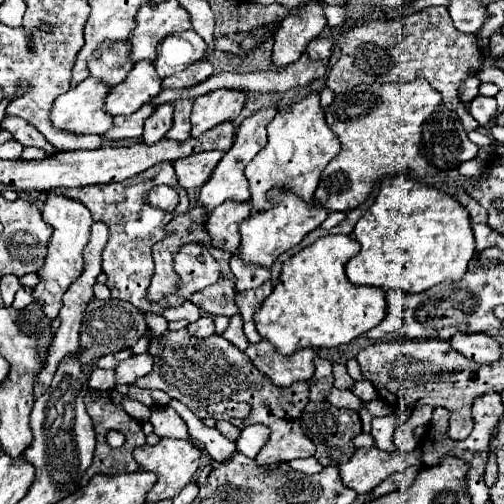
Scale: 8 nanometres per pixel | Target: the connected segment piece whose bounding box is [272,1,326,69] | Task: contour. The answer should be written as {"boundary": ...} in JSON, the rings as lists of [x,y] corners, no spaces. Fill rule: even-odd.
{"boundary":[[[310,1],[298,7],[298,11],[300,13],[296,17],[286,17],[274,35],[272,65],[276,69],[284,69],[286,65],[298,61],[308,43],[318,37],[326,25],[326,17],[318,1]]]}

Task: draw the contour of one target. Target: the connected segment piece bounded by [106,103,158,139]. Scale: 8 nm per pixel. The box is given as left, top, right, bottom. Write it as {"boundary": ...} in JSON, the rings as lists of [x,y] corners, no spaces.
{"boundary":[[[148,103],[148,105],[144,105],[142,109],[138,109],[132,115],[118,115],[118,117],[114,117],[114,125],[106,133],[106,137],[108,139],[128,139],[128,137],[138,139],[138,137],[142,137],[144,121],[146,121],[146,117],[150,117],[154,107],[158,107],[158,105]]]}

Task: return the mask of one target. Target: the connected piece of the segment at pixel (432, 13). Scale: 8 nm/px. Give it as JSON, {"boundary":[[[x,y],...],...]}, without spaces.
{"boundary":[[[426,7],[406,19],[396,19],[388,23],[378,23],[378,21],[366,23],[364,21],[364,25],[356,25],[352,29],[342,31],[338,37],[338,43],[342,47],[342,57],[330,69],[328,79],[326,79],[328,89],[332,89],[334,93],[344,93],[360,83],[376,83],[376,81],[378,83],[390,83],[390,81],[408,83],[414,79],[426,79],[444,97],[444,105],[450,107],[452,111],[460,109],[460,113],[466,113],[466,111],[458,97],[458,85],[468,75],[474,75],[480,69],[482,59],[484,59],[484,55],[476,47],[476,37],[454,29],[454,23],[450,21],[446,7]]]}

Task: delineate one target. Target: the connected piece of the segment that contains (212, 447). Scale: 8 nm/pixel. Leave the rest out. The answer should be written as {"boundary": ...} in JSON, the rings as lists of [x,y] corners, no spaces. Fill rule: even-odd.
{"boundary":[[[170,399],[168,405],[182,417],[182,421],[186,423],[188,427],[188,433],[190,437],[204,445],[204,449],[208,451],[208,455],[214,459],[214,461],[226,461],[232,457],[232,453],[236,451],[236,443],[226,439],[216,428],[209,428],[186,407],[182,405],[180,401],[176,399]]]}

